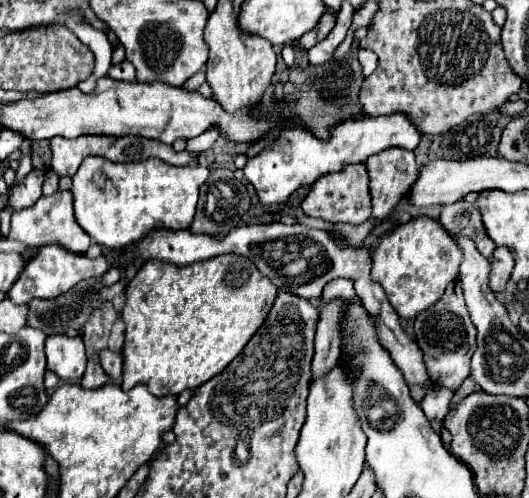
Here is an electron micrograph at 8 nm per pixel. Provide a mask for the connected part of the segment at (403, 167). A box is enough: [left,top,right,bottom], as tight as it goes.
[367,148,419,226]

